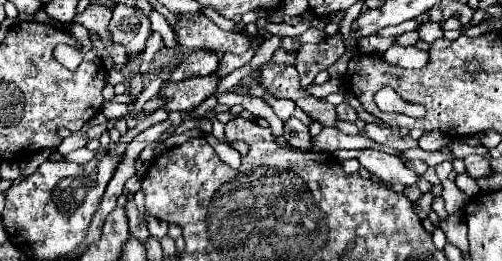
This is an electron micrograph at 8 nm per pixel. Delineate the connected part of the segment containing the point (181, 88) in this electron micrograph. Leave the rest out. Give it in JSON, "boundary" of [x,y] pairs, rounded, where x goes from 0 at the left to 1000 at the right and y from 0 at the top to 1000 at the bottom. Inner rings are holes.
{"boundary":[[[424,276],[404,299],[392,291],[392,299],[369,307],[369,314],[353,314],[353,322],[325,322],[317,368],[325,360],[325,375],[337,375],[329,414],[373,429],[373,421],[384,421],[388,406],[396,406],[420,360],[428,360],[436,307],[440,299]]]}

